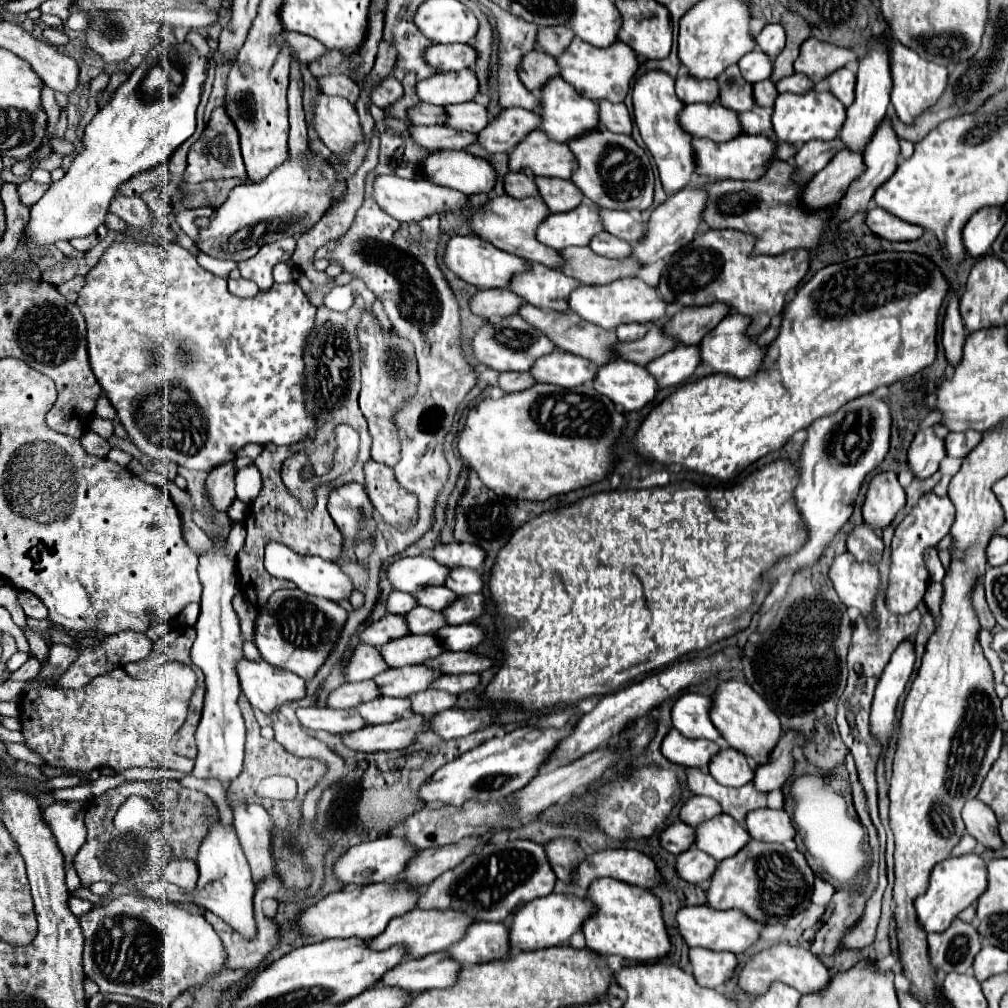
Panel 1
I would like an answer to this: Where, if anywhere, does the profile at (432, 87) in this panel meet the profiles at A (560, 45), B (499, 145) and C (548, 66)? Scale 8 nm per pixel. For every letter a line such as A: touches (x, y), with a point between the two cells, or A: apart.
A: apart
B: apart
C: apart

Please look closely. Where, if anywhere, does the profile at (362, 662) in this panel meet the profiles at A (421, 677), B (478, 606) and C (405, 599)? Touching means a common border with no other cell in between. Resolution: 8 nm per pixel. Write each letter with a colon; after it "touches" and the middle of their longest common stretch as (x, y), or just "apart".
A: touches (380, 672)
B: apart
C: apart

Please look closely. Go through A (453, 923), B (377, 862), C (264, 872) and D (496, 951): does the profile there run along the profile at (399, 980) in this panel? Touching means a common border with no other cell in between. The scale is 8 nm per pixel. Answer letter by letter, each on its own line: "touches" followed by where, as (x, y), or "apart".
A: touches (424, 955)
B: apart
C: apart
D: touches (452, 959)

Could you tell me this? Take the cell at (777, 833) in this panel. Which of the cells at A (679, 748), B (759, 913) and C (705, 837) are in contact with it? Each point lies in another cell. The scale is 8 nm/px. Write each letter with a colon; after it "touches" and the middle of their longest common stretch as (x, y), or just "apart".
A: apart
B: touches (767, 841)
C: touches (747, 830)

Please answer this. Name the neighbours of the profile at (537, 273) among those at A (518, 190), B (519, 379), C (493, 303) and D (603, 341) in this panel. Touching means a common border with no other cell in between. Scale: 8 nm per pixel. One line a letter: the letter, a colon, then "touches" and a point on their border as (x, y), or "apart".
A: apart
B: apart
C: touches (515, 293)
D: touches (544, 310)

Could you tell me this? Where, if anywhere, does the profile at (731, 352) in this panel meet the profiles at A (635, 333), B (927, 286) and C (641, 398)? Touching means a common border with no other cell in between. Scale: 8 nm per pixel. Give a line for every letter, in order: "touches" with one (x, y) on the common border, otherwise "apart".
A: apart
B: touches (747, 376)
C: apart

